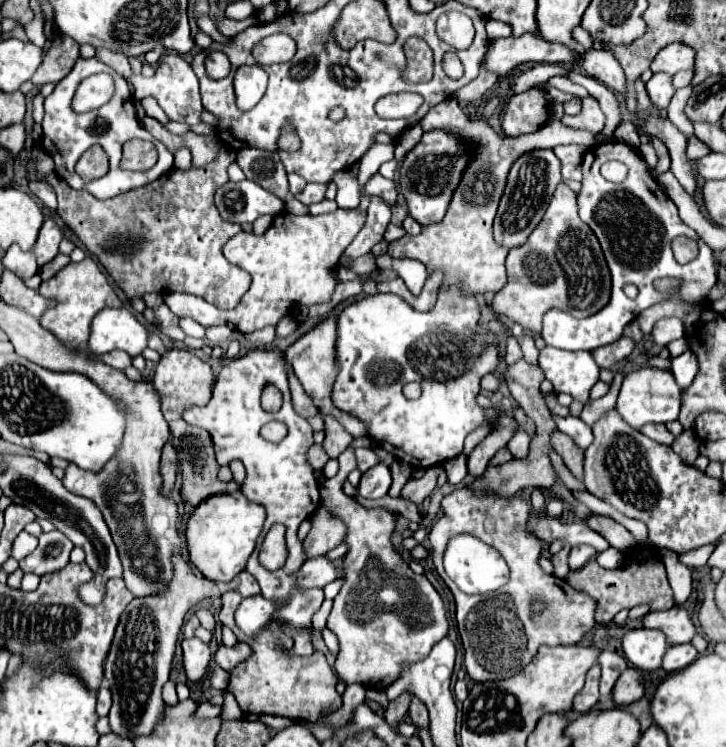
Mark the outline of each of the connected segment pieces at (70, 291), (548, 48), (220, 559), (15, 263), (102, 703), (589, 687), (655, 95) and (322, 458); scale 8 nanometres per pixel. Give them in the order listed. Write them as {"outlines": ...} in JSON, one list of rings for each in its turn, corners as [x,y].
{"outlines":[[[[86,255],[86,259],[80,263],[68,263],[52,279],[42,281],[38,293],[44,297],[52,297],[56,301],[56,305],[40,317],[40,325],[72,349],[86,347],[90,337],[90,323],[98,311],[106,307],[124,307],[124,303],[118,299],[112,285],[108,283],[108,277],[90,255]]],[[[524,33],[520,37],[492,39],[488,43],[484,67],[496,75],[506,75],[520,63],[576,63],[582,55],[562,43],[544,41],[540,35]]],[[[240,491],[212,495],[204,499],[186,521],[186,547],[190,563],[210,581],[232,581],[246,569],[246,561],[256,547],[266,513],[258,503],[250,503]]],[[[14,245],[14,247],[10,247],[6,251],[2,263],[4,263],[6,269],[10,269],[12,273],[16,273],[18,279],[28,279],[28,277],[32,277],[32,275],[38,273],[38,265],[36,265],[34,253],[32,251],[24,253],[24,251],[20,251],[18,245]]],[[[104,679],[104,681],[102,681],[102,685],[100,685],[100,689],[98,689],[98,707],[96,707],[100,717],[108,715],[108,711],[110,711],[110,703],[112,703],[112,695],[110,695],[108,681]]],[[[594,665],[586,673],[584,689],[574,697],[574,707],[572,707],[574,711],[586,713],[586,711],[590,711],[596,705],[596,701],[598,701],[598,679],[600,679],[600,667]]],[[[654,73],[652,79],[646,83],[646,89],[648,89],[648,95],[650,95],[652,103],[658,109],[666,109],[670,105],[672,95],[676,93],[676,89],[672,85],[672,77],[664,75],[664,73]]],[[[312,445],[308,449],[308,463],[314,471],[320,471],[326,465],[326,461],[328,461],[328,455],[324,453],[324,449],[320,445]]]]}

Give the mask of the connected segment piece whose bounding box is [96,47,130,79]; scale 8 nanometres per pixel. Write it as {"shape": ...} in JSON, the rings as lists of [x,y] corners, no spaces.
{"shape":[[[96,49],[96,57],[102,61],[102,63],[106,63],[106,65],[110,65],[118,75],[122,75],[124,79],[128,79],[130,77],[130,65],[128,65],[128,57],[124,57],[124,55],[120,55],[120,53],[112,53],[112,51],[106,51],[106,49]]]}

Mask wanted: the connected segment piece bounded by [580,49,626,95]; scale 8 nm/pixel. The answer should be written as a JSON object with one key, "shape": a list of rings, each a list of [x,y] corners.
{"shape":[[[592,49],[582,57],[580,65],[590,77],[602,81],[608,89],[626,95],[626,75],[612,53]]]}

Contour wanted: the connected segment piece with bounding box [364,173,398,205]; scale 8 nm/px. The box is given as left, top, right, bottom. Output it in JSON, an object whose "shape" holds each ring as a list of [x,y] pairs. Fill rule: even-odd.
{"shape":[[[376,173],[376,175],[372,175],[372,177],[368,179],[368,183],[364,185],[364,193],[368,193],[368,195],[378,195],[378,197],[382,197],[384,201],[388,201],[388,203],[392,203],[392,205],[396,205],[396,197],[398,197],[394,181],[384,179],[380,173]]]}

